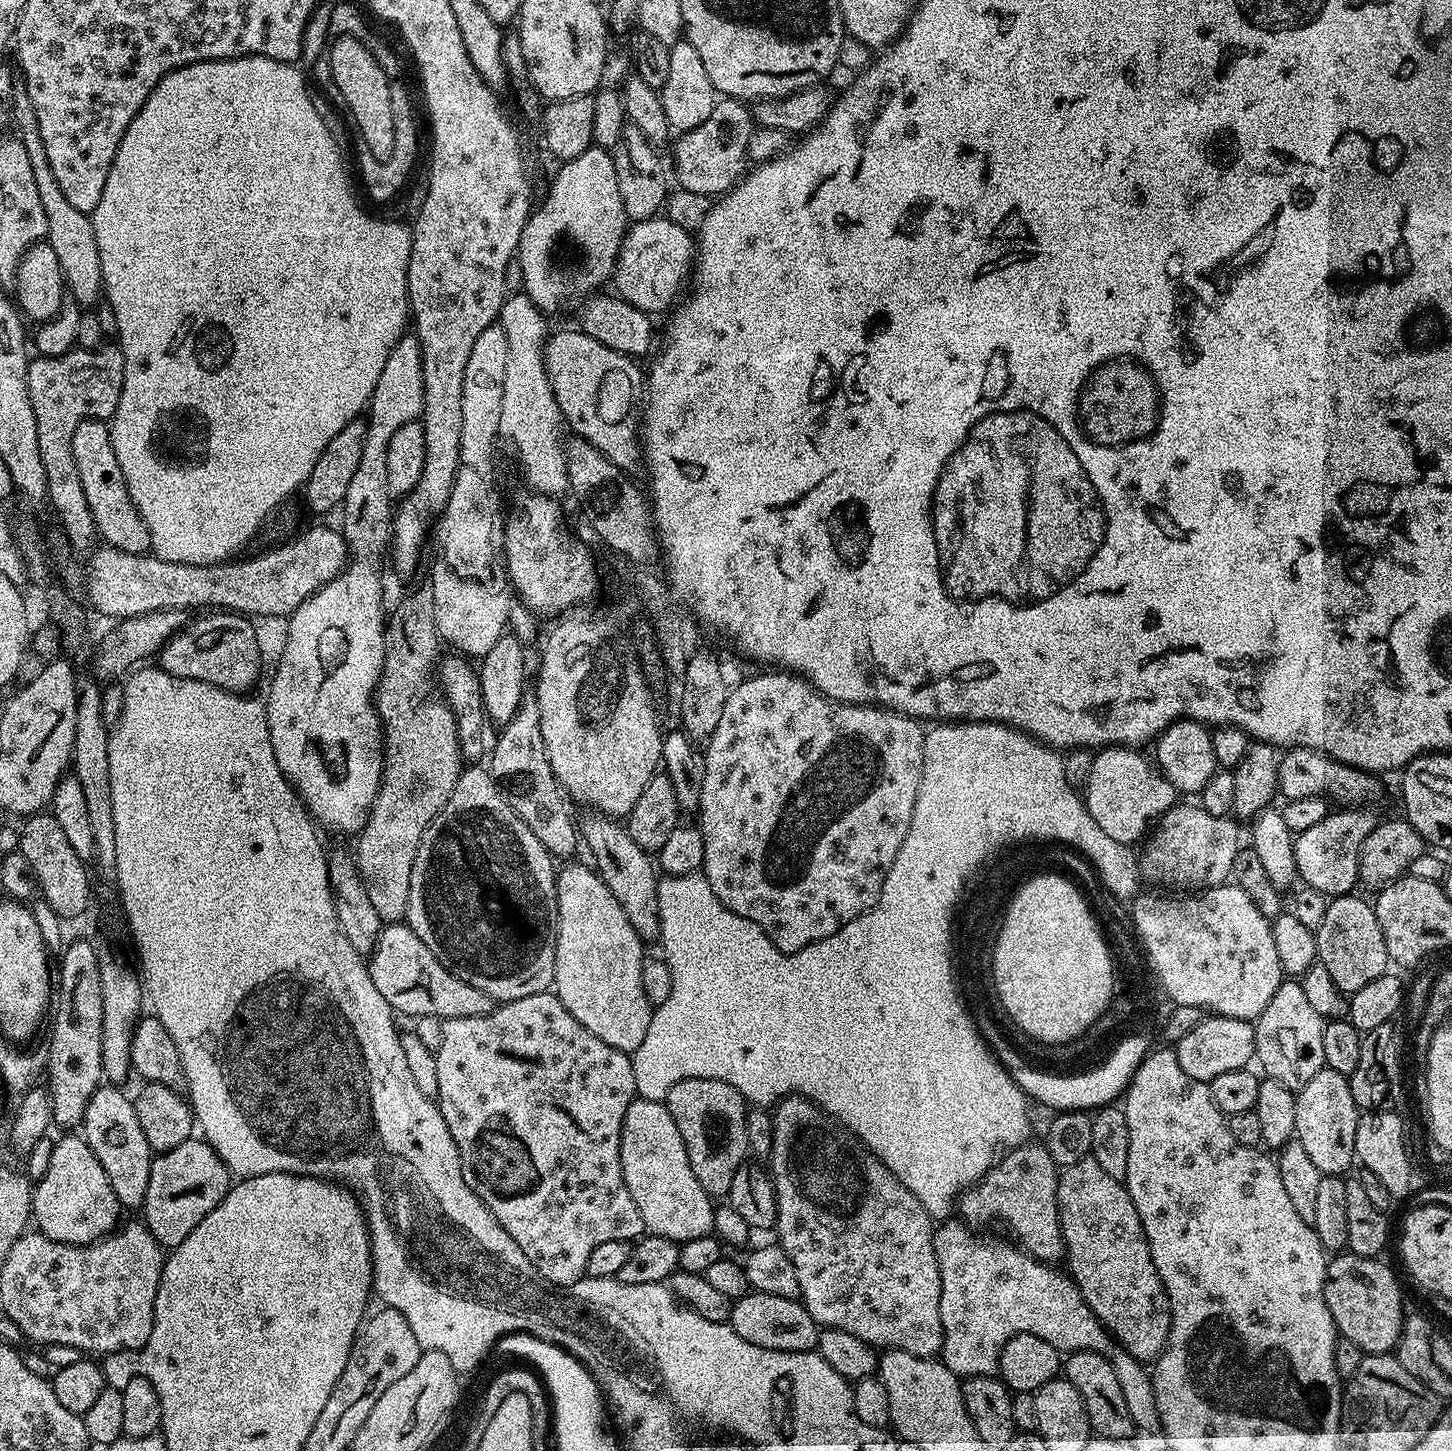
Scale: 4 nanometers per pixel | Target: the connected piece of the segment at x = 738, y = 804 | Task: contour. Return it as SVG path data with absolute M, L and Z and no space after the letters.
M764 670L761 676L752 676L740 685L729 687L726 706L722 706L722 718L714 726L714 734L703 749L704 777L702 798L698 809L698 827L704 843L702 875L710 882L712 893L734 914L750 918L783 952L797 952L822 938L830 938L846 922L854 922L863 912L869 912L882 894L882 882L910 830L910 818L914 818L914 802L918 798L918 786L922 782L924 765L924 734L921 721L892 712L889 708L877 708L870 704L837 704L811 687L799 674L787 670Z

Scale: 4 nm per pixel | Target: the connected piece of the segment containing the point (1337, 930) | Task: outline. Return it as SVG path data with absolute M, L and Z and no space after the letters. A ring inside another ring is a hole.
M1356 894L1329 899L1326 918L1322 918L1322 926L1316 932L1316 954L1319 963L1324 964L1326 970L1330 970L1330 978L1334 978L1337 986L1349 994L1362 990L1366 982L1374 982L1374 978L1383 976L1389 971L1390 961L1386 942L1382 938L1382 926L1378 926L1375 907L1369 901L1367 904L1366 901L1359 900Z

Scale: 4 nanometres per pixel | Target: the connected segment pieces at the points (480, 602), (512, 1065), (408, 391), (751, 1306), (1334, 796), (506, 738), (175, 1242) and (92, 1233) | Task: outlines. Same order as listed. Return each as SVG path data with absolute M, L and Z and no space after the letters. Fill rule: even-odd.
M497 322L486 326L470 350L466 374L462 378L462 438L460 439L460 465L450 490L450 498L438 517L436 544L440 553L432 568L430 583L434 590L434 622L436 632L445 645L453 644L457 653L465 657L483 658L494 642L505 635L508 615L512 612L514 592L510 587L508 569L504 559L504 521L506 508L500 505L500 492L496 489L496 440L500 436L502 415L503 378L509 361L509 343L503 326Z
M549 990L530 994L526 998L509 1000L493 1007L491 1012L474 1018L450 1018L442 1026L442 1046L437 1050L438 1062L438 1094L435 1099L440 1105L442 1118L446 1118L446 1126L450 1130L450 1138L454 1138L454 1146L458 1146L458 1154L462 1162L462 1178L466 1178L466 1186L486 1202L490 1214L498 1218L498 1222L518 1242L522 1254L530 1258L530 1262L539 1270L540 1275L553 1286L573 1284L583 1280L590 1262L590 1254L602 1242L611 1240L635 1241L645 1235L642 1214L638 1214L638 1206L634 1206L634 1198L630 1198L630 1190L622 1174L620 1161L620 1135L622 1122L626 1118L626 1110L637 1099L634 1086L634 1066L631 1055L590 1034L566 1006L556 997L555 991Z
M405 334L390 350L390 358L386 358L378 386L374 386L374 394L368 402L368 429L362 442L362 459L358 461L354 478L350 478L342 505L342 531L350 559L343 572L306 598L306 602L287 617L288 633L284 636L284 649L280 652L280 661L276 664L276 673L266 695L274 758L288 783L296 789L296 795L303 800L309 816L321 829L329 828L332 832L359 833L372 811L384 774L382 725L376 715L374 693L384 669L386 623L384 584L380 581L380 564L376 559L383 552L385 555L389 547L394 511L392 495L386 490L386 446L390 446L390 438L401 426L406 426L406 422L420 420L423 410L422 350L414 334Z
M753 1291L733 1303L730 1323L738 1338L746 1338L746 1342L754 1342L754 1346L779 1352L811 1352L819 1345L822 1331L799 1299L778 1298L778 1294Z
M1289 748L1280 757L1278 766L1278 792L1285 801L1311 796L1323 796L1325 800L1336 806L1372 806L1375 800L1384 796L1384 784L1379 775L1364 772L1361 768L1351 768L1324 752L1316 752L1313 748Z
M525 694L520 699L520 709L514 714L514 718L508 724L499 729L500 737L496 745L491 745L490 755L486 760L486 767L492 773L493 778L500 786L508 805L530 826L534 838L542 842L553 858L568 856L578 844L578 824L568 813L564 805L565 793L556 782L556 775L552 773L552 767L548 761L548 755L542 742L542 726L538 714L538 702L535 695Z
M193 1138L182 1142L182 1146L174 1146L174 1150L161 1152L155 1157L150 1166L150 1186L146 1186L146 1198L142 1209L143 1223L148 1225L150 1234L160 1243L160 1247L165 1250L176 1248L226 1198L230 1187L230 1173L222 1158L203 1139Z
M64 1134L64 1137L57 1139L53 1146L53 1153L50 1156L50 1166L46 1166L46 1174L42 1174L40 1180L35 1181L34 1191L32 1193L31 1219L36 1220L35 1227L44 1236L49 1236L54 1242L62 1242L63 1244L95 1244L109 1235L121 1223L122 1209L118 1198L114 1194L114 1189L110 1187L110 1178L106 1178L106 1170L102 1170L102 1162L98 1162L98 1158L94 1158L94 1150L90 1150L90 1146L80 1134Z

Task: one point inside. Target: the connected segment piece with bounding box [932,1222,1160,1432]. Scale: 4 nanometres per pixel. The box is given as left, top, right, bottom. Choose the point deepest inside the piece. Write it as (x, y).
(991, 1292)

